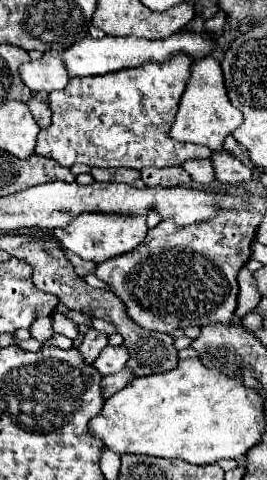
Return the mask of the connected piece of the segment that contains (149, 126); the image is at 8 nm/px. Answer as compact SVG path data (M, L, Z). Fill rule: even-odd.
M176 52L166 62L146 62L136 68L70 80L64 90L50 94L52 122L40 130L36 152L54 158L62 166L86 164L100 168L182 166L194 158L210 158L212 150L198 144L182 144L168 136L178 102L190 78L190 56Z

